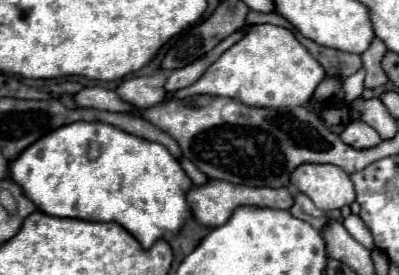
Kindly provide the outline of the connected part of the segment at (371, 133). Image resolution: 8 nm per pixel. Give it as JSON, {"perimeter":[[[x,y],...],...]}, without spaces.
{"perimeter":[[[351,120],[349,126],[339,134],[341,140],[353,148],[373,148],[381,142],[379,134],[365,122],[361,120]]]}

